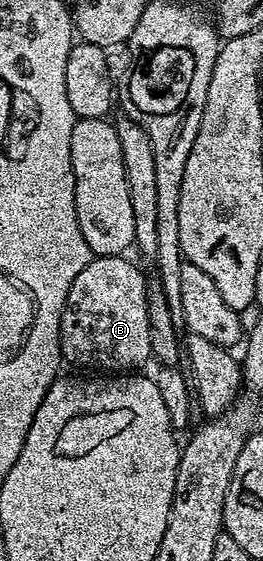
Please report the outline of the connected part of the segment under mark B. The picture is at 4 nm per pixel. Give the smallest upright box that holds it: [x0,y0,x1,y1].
[61,256,151,370]

